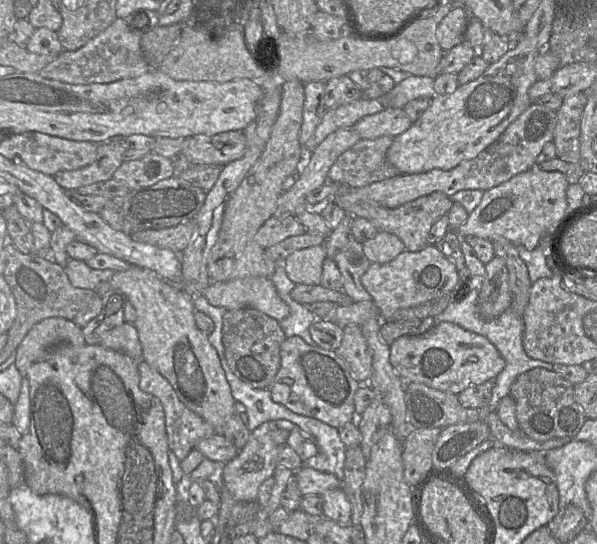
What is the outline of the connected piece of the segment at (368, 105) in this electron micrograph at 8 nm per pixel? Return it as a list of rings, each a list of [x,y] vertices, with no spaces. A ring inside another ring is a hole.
[[[359,99],[349,104],[327,109],[318,124],[314,134],[304,145],[305,153],[313,150],[332,132],[353,127],[360,119],[385,110],[379,99]]]

